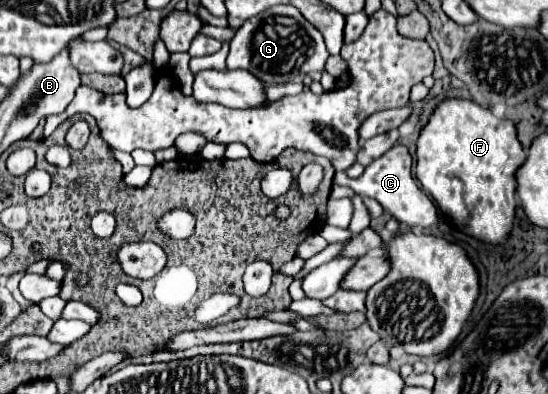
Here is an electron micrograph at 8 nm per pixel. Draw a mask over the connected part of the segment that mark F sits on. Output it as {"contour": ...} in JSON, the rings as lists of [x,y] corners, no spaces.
{"contour":[[[444,99],[432,111],[428,123],[422,127],[416,141],[416,177],[426,193],[432,195],[438,209],[450,217],[468,235],[488,241],[502,243],[510,233],[510,223],[514,221],[516,209],[516,169],[524,163],[526,155],[516,135],[516,125],[510,119],[496,117],[488,107],[476,105],[470,99]]]}

